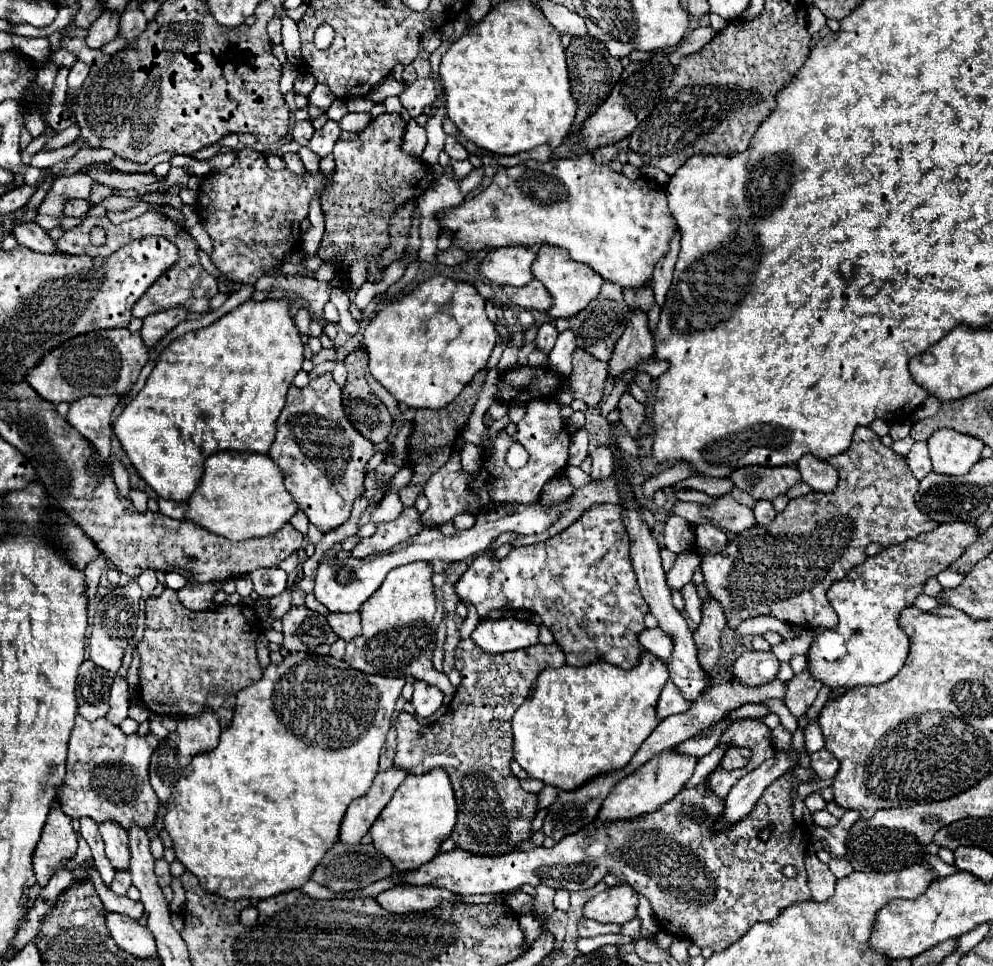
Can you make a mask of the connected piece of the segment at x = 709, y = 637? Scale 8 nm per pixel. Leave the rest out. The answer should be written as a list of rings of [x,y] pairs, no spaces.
[[[707,598],[703,604],[703,620],[699,624],[699,628],[695,630],[695,644],[697,644],[697,658],[701,668],[705,670],[707,676],[711,676],[719,654],[721,654],[721,632],[727,626],[725,616],[723,616],[723,608]]]

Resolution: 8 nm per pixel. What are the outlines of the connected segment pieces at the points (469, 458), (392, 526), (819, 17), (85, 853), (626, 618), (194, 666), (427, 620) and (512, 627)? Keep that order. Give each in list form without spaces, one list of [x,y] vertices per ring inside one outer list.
[[[465,442],[463,450],[461,450],[461,464],[467,472],[477,472],[479,466],[481,466],[481,460],[483,460],[483,452],[479,446],[471,444],[471,442]]]
[[[405,508],[397,520],[381,522],[373,536],[361,538],[357,542],[357,546],[351,550],[351,556],[353,558],[365,558],[369,554],[387,552],[393,546],[405,542],[407,538],[411,538],[411,536],[415,536],[423,530],[429,530],[429,528],[437,528],[443,534],[453,534],[455,532],[455,528],[451,526],[450,522],[441,524],[441,526],[427,526],[427,524],[421,522],[421,514],[417,512],[417,508]]]
[[[809,6],[809,24],[807,24],[809,34],[819,32],[819,30],[825,26],[825,20],[827,20],[827,18],[823,16],[823,12],[821,12],[821,10],[817,10],[817,8]]]
[[[80,837],[78,839],[78,849],[77,854],[75,854],[75,858],[67,864],[67,868],[73,868],[73,866],[79,866],[79,864],[84,864],[88,860],[92,859],[91,850],[87,844],[87,842]]]
[[[595,504],[577,522],[545,542],[517,546],[501,560],[487,550],[475,556],[461,574],[455,594],[473,604],[479,618],[505,608],[535,612],[553,632],[571,666],[605,658],[621,668],[631,668],[643,652],[635,634],[645,630],[643,616],[649,606],[637,588],[629,556],[631,540],[621,520],[623,510],[621,504]]]
[[[165,588],[157,598],[149,598],[145,610],[145,636],[137,644],[143,704],[159,716],[197,714],[203,706],[211,706],[225,728],[233,718],[237,692],[263,674],[255,652],[255,640],[263,632],[263,628],[255,628],[259,626],[257,612],[245,604],[223,604],[193,612],[179,602],[177,590],[171,588]]]
[[[413,562],[409,566],[401,566],[389,572],[387,580],[361,606],[359,614],[363,634],[347,642],[347,650],[343,656],[343,660],[351,668],[381,676],[407,674],[441,688],[447,696],[453,696],[455,688],[451,686],[449,678],[433,666],[435,594],[431,582],[431,568],[427,562]]]
[[[499,618],[499,620],[481,620],[471,634],[473,642],[489,654],[511,652],[537,644],[539,630],[529,620]]]

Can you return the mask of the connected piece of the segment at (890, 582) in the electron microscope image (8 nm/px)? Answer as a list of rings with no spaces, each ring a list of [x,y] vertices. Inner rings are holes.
[[[969,522],[939,524],[935,530],[905,540],[903,544],[885,546],[877,556],[869,556],[865,564],[857,564],[845,580],[837,580],[827,592],[829,604],[839,614],[835,628],[815,628],[813,642],[807,652],[807,670],[827,688],[877,686],[891,680],[905,664],[909,638],[897,626],[897,616],[905,606],[921,594],[927,578],[947,570],[969,544],[977,538],[977,530]]]

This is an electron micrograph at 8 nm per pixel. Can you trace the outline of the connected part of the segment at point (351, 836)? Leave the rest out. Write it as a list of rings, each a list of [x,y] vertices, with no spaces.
[[[391,768],[391,770],[375,776],[371,790],[365,796],[361,796],[349,804],[345,818],[341,822],[341,830],[339,830],[341,844],[343,842],[345,844],[359,844],[361,842],[361,838],[369,832],[371,824],[377,820],[381,810],[389,804],[391,796],[401,786],[405,776],[407,776],[407,772],[397,770],[397,768]]]

